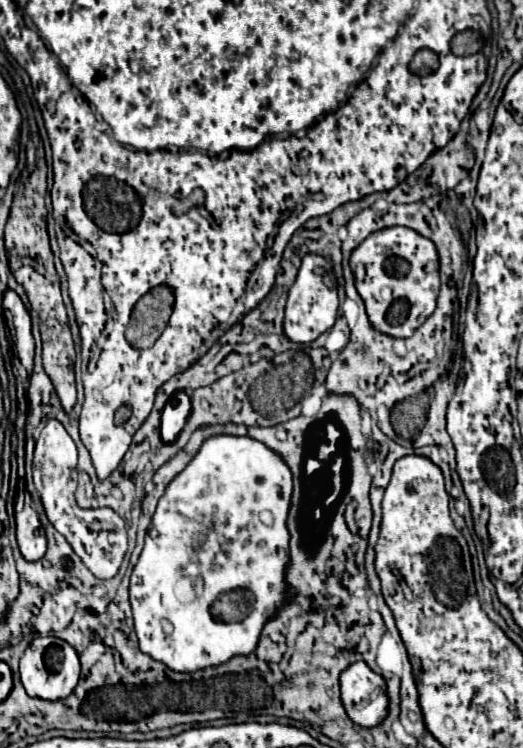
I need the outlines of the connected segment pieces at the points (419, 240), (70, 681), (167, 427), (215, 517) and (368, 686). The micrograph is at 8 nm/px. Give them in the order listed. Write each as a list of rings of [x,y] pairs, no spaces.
[[[388,227],[372,233],[354,249],[350,269],[376,331],[394,339],[406,339],[432,315],[440,289],[438,255],[434,243],[416,231]]]
[[[58,637],[34,639],[26,647],[26,651],[20,659],[20,679],[30,697],[38,697],[38,699],[46,699],[46,701],[66,699],[74,691],[78,677],[80,677],[78,655],[76,655],[74,647],[70,647],[66,641],[62,641]]]
[[[184,391],[174,393],[168,399],[168,403],[162,411],[162,429],[160,429],[164,443],[174,443],[176,441],[182,427],[186,425],[186,419],[190,415],[190,407],[192,407],[190,397]]]
[[[220,435],[212,437],[208,443],[200,447],[196,457],[188,463],[188,467],[168,485],[166,493],[158,501],[158,509],[152,517],[144,549],[140,553],[140,559],[132,571],[130,577],[130,603],[132,603],[132,615],[134,615],[134,630],[140,641],[140,649],[154,657],[156,661],[162,661],[166,667],[174,671],[196,671],[210,665],[222,665],[234,655],[248,655],[256,649],[260,631],[268,617],[274,615],[274,611],[282,605],[282,601],[290,597],[284,595],[284,567],[288,563],[288,529],[286,529],[286,515],[290,507],[290,495],[292,495],[292,475],[288,465],[270,451],[264,443],[248,439],[248,437],[232,437],[232,435]]]
[[[356,661],[340,673],[340,697],[346,715],[360,727],[376,727],[386,717],[384,679],[364,661]]]

